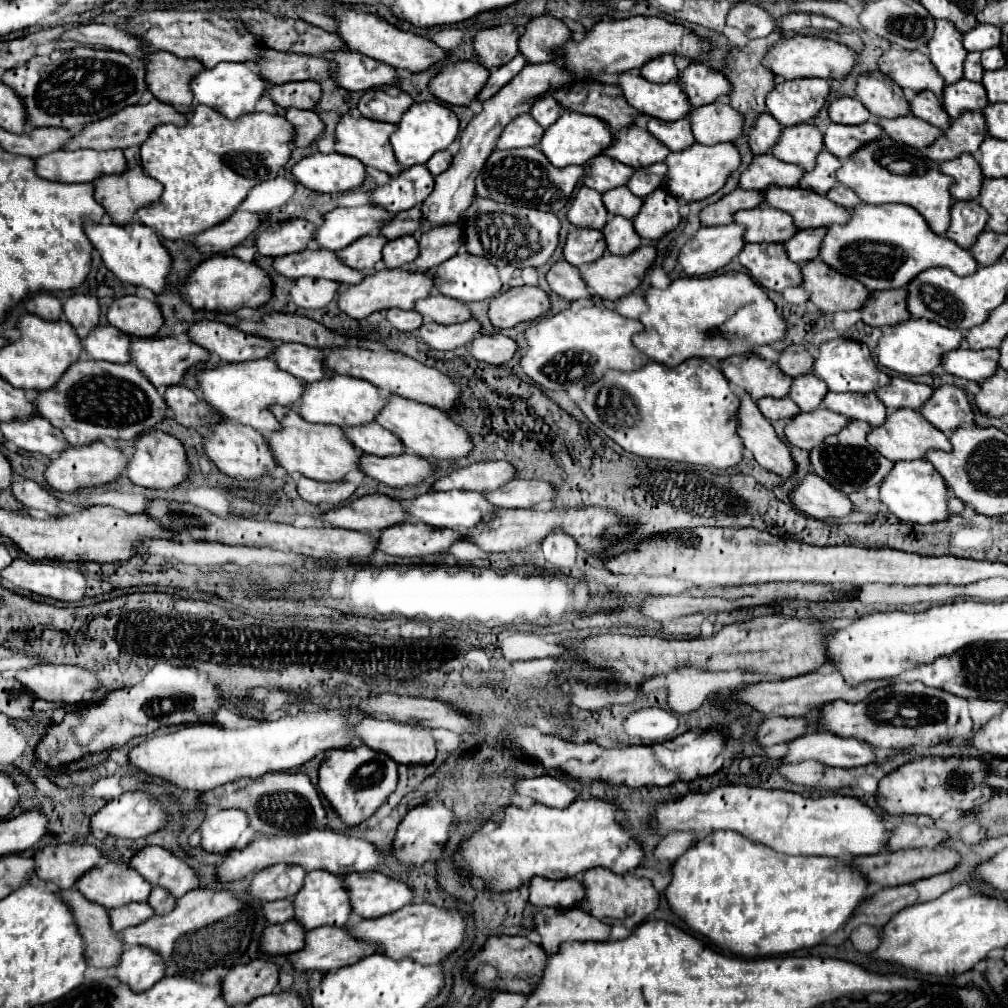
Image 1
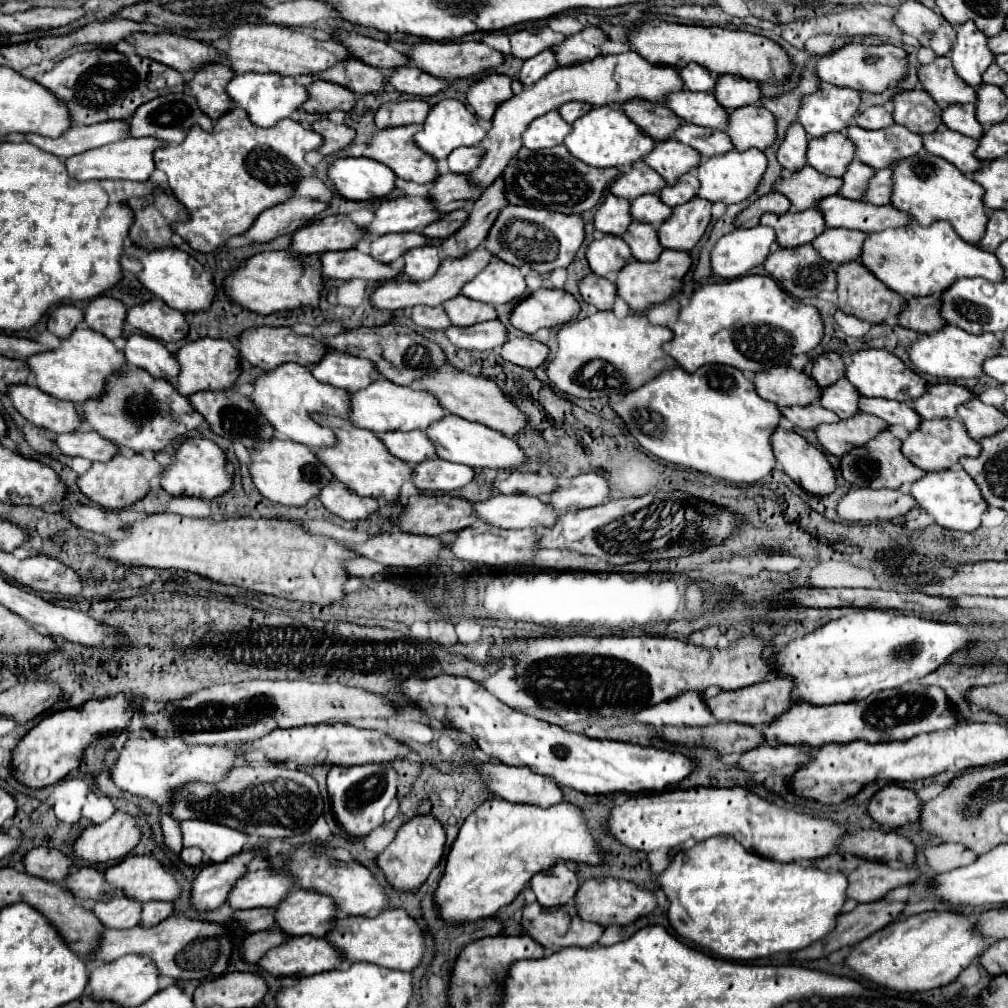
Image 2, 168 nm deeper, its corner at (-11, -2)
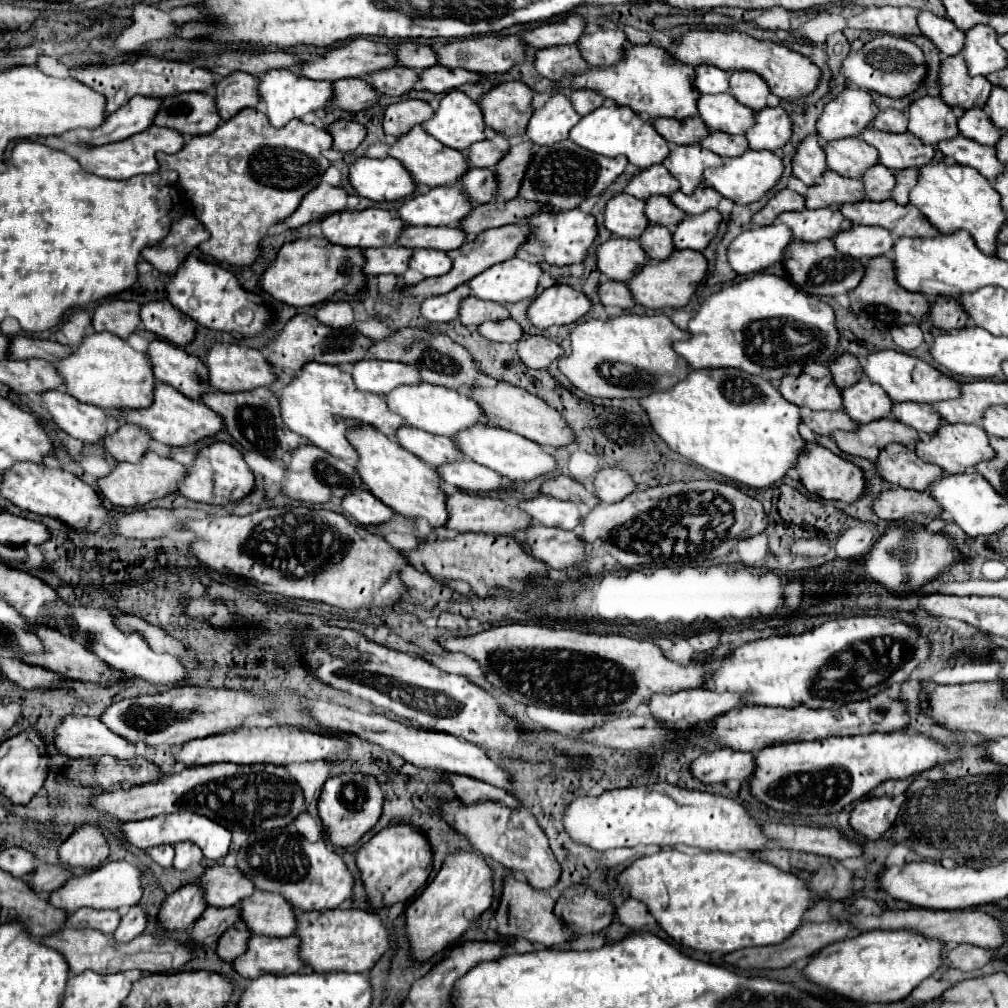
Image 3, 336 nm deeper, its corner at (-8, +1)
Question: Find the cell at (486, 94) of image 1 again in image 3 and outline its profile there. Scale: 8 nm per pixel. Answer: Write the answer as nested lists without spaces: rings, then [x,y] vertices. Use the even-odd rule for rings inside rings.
[[[578,44],[552,46],[552,48],[538,50],[534,66],[540,76],[550,78],[550,80],[562,80],[562,76],[566,74],[578,76],[590,70],[590,64],[582,58]]]

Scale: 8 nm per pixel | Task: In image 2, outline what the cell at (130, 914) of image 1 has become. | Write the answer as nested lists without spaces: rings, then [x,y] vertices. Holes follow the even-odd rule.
[[[127,897],[99,901],[93,907],[93,913],[107,929],[131,929],[135,925],[141,925],[141,911],[143,903],[131,901]]]

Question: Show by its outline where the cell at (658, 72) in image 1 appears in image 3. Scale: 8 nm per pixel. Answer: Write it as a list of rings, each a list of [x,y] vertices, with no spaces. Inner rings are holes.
[[[698,66],[696,68],[696,88],[700,94],[720,94],[730,90],[730,72],[716,66]]]

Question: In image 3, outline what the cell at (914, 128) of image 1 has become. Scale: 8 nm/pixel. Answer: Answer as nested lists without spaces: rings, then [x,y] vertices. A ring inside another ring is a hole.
[[[956,136],[952,140],[944,140],[938,144],[938,148],[942,150],[944,156],[954,158],[958,164],[962,166],[970,166],[976,168],[982,176],[986,176],[990,182],[994,182],[994,178],[998,178],[1006,164],[1002,164],[996,158],[996,150],[990,146],[982,146],[970,138],[964,136]]]

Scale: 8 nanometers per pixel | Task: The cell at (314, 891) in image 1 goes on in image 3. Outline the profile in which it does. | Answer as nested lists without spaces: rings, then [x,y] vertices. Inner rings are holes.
[[[256,890],[242,900],[240,920],[256,936],[292,936],[296,930],[296,910],[280,896]]]

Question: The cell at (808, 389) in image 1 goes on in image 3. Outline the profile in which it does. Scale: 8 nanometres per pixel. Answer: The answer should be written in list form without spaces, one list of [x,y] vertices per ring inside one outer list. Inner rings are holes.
[[[860,380],[858,386],[842,390],[844,410],[858,424],[868,424],[880,418],[886,418],[892,408],[890,396],[874,382]]]

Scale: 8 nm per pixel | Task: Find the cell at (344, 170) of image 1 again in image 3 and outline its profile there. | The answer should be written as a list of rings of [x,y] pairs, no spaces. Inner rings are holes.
[[[358,158],[350,166],[350,184],[374,202],[404,200],[416,190],[416,182],[396,158]]]

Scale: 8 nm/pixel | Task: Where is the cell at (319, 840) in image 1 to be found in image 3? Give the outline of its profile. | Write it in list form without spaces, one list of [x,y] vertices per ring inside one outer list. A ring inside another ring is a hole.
[[[186,884],[170,894],[158,912],[158,924],[162,930],[186,930],[206,910],[206,902],[198,884]]]

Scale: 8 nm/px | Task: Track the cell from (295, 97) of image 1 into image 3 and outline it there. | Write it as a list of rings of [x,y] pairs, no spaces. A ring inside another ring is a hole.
[[[362,78],[336,80],[334,86],[336,86],[334,106],[342,108],[346,112],[366,110],[366,108],[374,106],[376,100],[380,98],[380,94],[374,92],[374,88],[366,80],[362,80]]]

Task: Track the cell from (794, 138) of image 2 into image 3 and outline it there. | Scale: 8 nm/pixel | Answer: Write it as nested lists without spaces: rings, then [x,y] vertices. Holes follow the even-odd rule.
[[[810,136],[806,144],[798,146],[798,152],[792,162],[792,170],[794,176],[800,178],[806,186],[814,186],[816,180],[822,178],[822,174],[828,170],[824,148],[818,144],[816,136]]]

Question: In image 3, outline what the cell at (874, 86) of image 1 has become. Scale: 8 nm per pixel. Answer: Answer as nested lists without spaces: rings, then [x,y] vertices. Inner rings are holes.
[[[924,96],[910,104],[908,108],[908,130],[922,142],[936,146],[942,140],[958,136],[958,120],[952,108],[942,98]]]

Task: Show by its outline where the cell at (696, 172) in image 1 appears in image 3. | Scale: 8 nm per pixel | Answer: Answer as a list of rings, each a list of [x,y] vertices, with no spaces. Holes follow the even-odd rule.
[[[748,150],[738,158],[724,158],[722,168],[708,168],[704,172],[706,184],[712,186],[716,192],[720,192],[724,198],[734,200],[736,204],[752,204],[760,200],[770,188],[774,188],[784,172],[782,158],[770,150]]]

